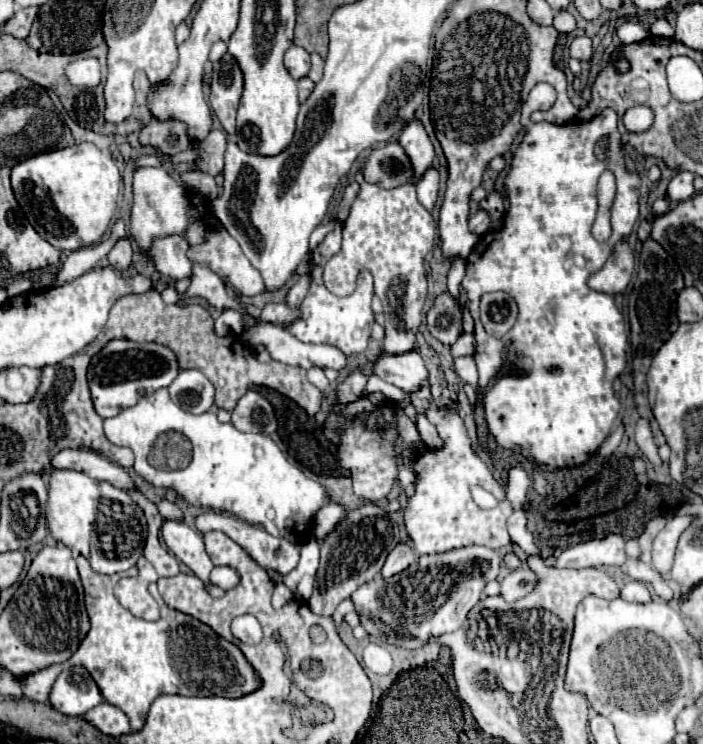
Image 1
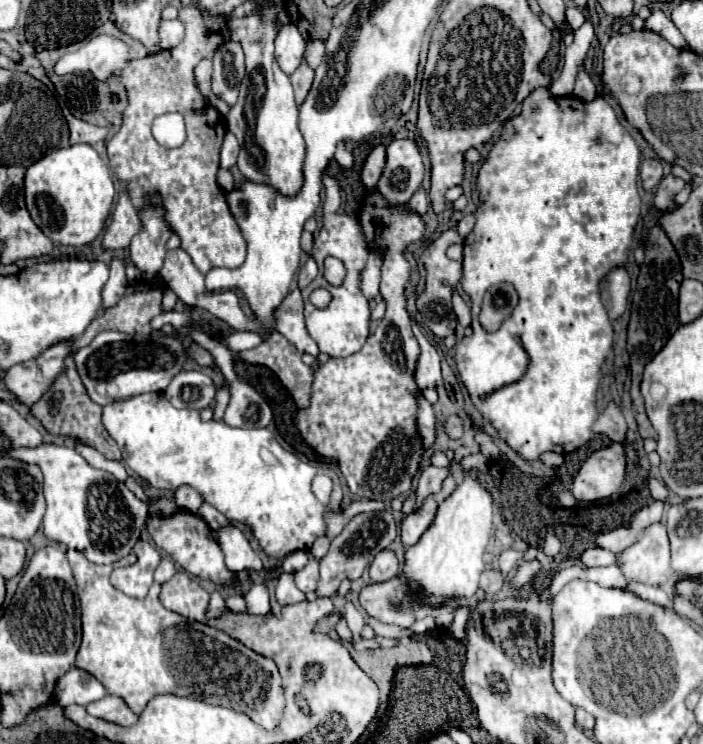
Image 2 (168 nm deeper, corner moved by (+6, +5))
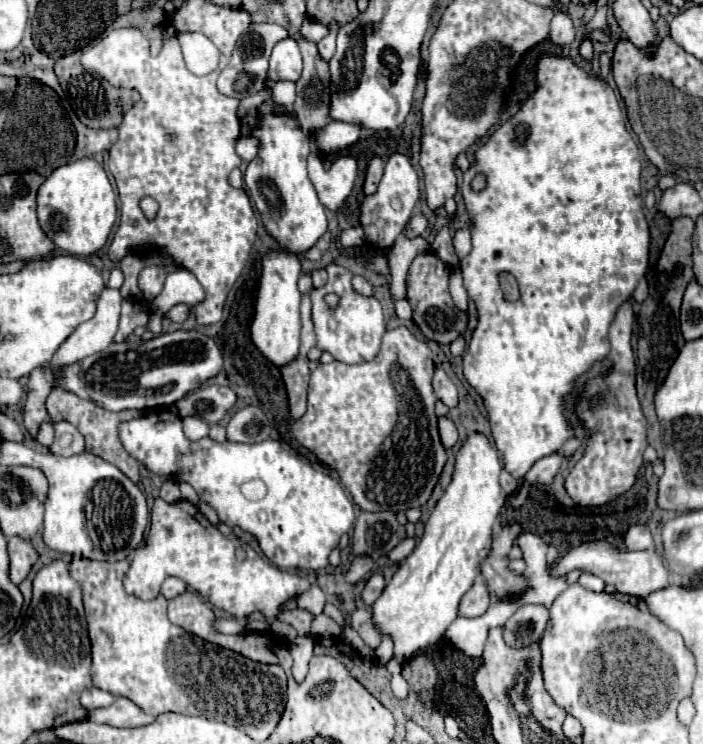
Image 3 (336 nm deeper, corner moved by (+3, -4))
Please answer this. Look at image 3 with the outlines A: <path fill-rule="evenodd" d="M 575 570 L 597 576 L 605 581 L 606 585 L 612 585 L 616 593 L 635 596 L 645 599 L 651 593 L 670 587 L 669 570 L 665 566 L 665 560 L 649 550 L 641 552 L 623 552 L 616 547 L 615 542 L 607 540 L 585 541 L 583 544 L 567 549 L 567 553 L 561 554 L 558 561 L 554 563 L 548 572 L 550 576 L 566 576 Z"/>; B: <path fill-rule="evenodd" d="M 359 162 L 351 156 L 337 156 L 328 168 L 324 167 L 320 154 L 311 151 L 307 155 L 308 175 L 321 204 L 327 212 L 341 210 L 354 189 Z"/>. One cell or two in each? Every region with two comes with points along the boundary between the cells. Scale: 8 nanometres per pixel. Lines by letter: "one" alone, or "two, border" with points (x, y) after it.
A: one
B: one

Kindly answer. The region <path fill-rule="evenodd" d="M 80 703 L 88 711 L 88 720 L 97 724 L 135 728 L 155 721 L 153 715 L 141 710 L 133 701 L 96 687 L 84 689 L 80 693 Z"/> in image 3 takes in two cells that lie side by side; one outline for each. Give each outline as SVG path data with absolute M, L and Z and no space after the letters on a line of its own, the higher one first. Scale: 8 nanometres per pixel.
M96 687L84 689L84 692L80 693L80 703L87 711L109 706L113 704L115 699L116 697L111 692Z
M119 696L109 706L88 711L88 720L116 728L135 728L152 724L155 717L141 710L133 701Z

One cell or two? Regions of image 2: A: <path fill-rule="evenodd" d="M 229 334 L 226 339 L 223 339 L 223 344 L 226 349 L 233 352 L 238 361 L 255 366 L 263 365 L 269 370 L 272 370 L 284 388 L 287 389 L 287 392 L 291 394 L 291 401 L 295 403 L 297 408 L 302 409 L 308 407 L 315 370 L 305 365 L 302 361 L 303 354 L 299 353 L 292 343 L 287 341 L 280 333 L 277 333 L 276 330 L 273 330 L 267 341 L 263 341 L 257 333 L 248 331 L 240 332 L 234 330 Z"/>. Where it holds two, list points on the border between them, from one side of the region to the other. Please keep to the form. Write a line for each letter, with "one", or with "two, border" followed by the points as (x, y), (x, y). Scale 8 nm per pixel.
A: two, border (263, 341), (256, 346), (240, 351), (235, 356)

